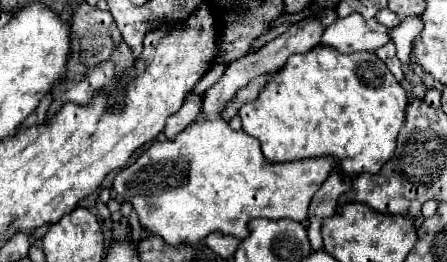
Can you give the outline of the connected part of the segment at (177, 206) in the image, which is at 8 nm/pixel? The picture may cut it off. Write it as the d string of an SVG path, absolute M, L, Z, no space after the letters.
M308 16L276 40L268 42L262 50L234 60L222 80L206 90L202 114L192 126L180 132L176 140L154 142L136 160L136 168L130 166L118 172L114 178L114 192L132 204L146 232L158 234L168 244L178 246L182 242L196 244L216 230L242 240L248 236L248 222L254 218L306 220L314 192L334 170L338 170L338 164L332 158L272 164L264 160L258 142L242 130L232 130L224 120L220 120L220 112L224 110L224 104L252 78L276 72L292 54L308 52L318 46L322 32L324 26Z

